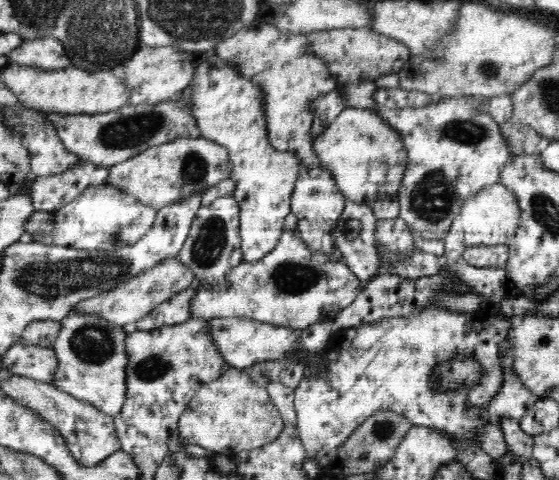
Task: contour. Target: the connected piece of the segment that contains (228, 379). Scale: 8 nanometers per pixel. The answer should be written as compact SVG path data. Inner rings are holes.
M229 368L219 379L206 383L178 419L177 430L184 443L198 445L216 454L236 457L275 441L284 421L267 388L257 385L247 370Z

